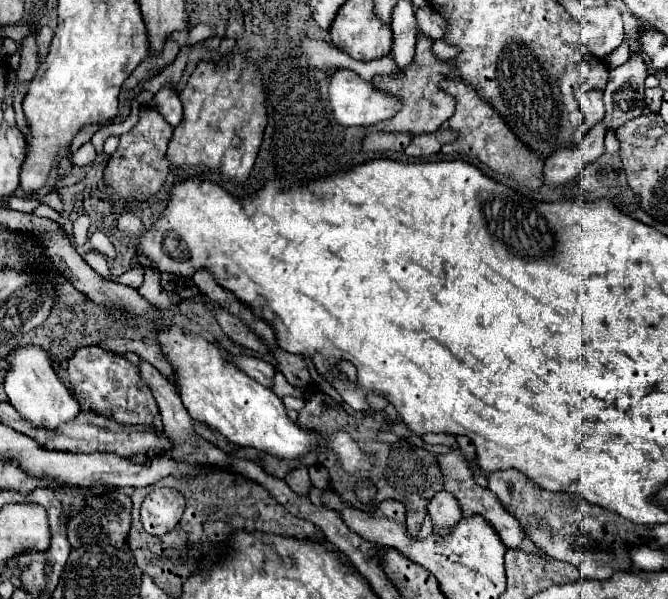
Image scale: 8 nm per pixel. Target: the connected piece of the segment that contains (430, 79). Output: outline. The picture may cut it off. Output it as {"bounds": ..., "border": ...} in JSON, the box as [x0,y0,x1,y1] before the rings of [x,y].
{"bounds":[372,34,456,134],"border":[[[418,34],[416,56],[414,56],[414,62],[410,66],[406,66],[406,70],[398,70],[396,74],[384,74],[384,76],[372,78],[372,84],[376,88],[388,90],[390,94],[396,94],[398,98],[404,100],[402,110],[388,122],[382,122],[382,126],[376,126],[376,130],[412,132],[412,134],[426,132],[428,134],[428,132],[436,132],[454,114],[454,106],[456,106],[454,98],[450,98],[450,94],[446,94],[444,90],[440,90],[440,80],[444,80],[448,76],[452,66],[448,60],[440,60],[434,56],[432,44],[434,44],[434,40],[430,36]]]}

